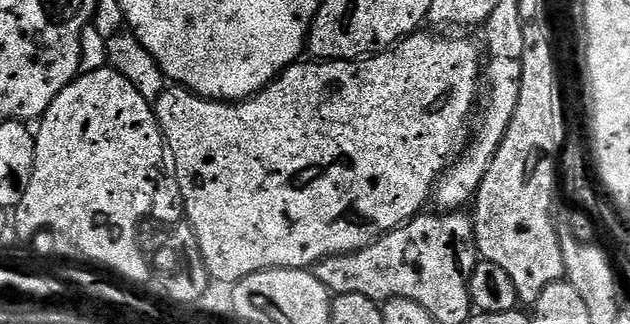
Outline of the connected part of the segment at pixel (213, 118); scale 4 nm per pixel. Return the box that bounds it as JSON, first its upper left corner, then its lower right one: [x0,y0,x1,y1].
[153,31,481,285]

